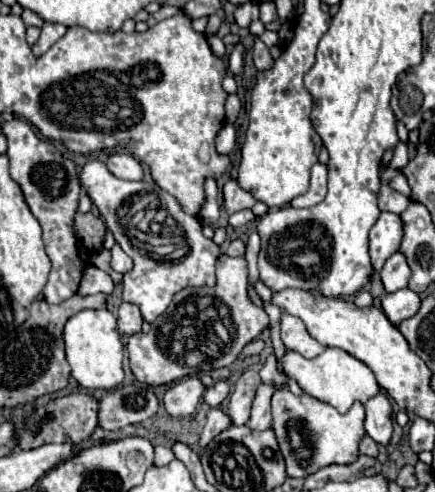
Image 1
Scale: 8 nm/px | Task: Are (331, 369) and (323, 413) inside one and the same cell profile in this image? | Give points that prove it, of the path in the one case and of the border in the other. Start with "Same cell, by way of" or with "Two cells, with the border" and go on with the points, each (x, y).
Two cells, with the border (305, 392), (320, 401), (324, 401), (324, 403), (329, 403), (334, 409), (343, 414), (347, 413), (356, 401), (364, 404)

